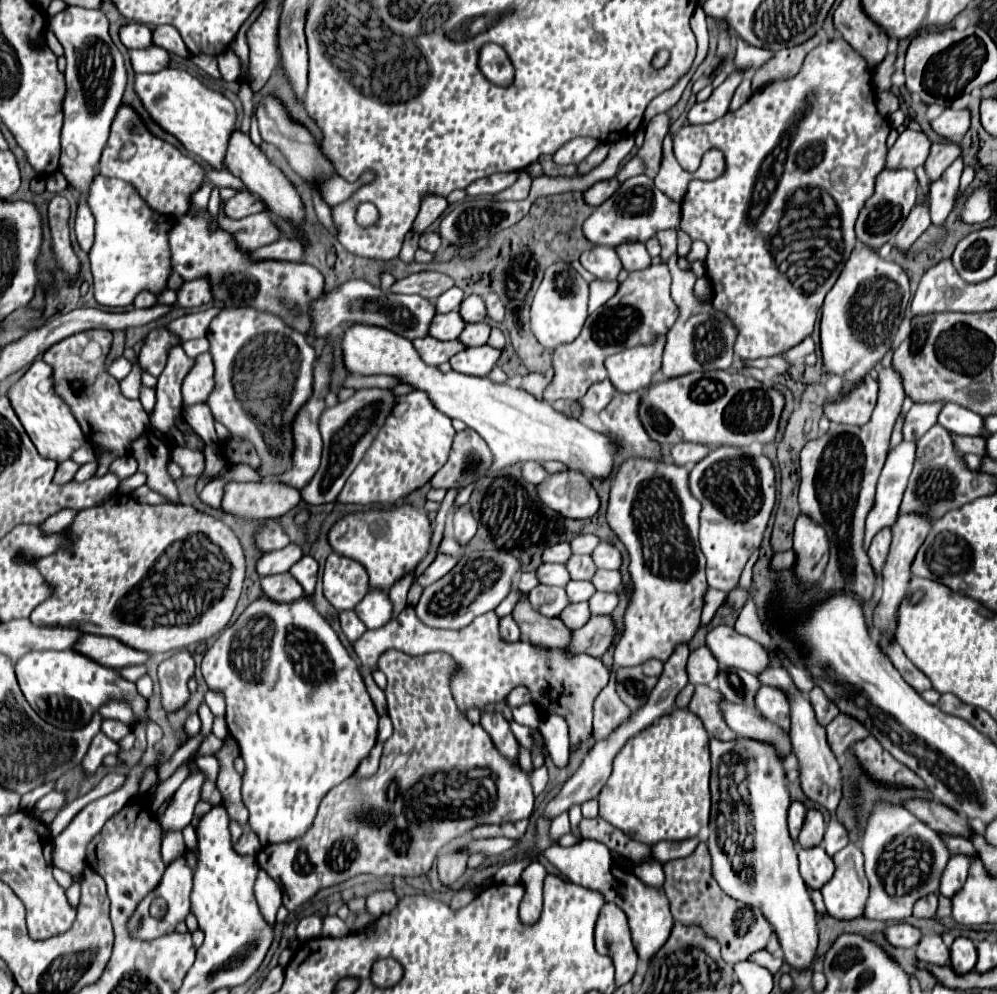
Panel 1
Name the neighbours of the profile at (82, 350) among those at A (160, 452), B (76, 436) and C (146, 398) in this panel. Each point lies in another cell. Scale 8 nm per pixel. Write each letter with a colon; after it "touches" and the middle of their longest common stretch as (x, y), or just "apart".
A: touches (135, 439)
B: touches (64, 399)
C: touches (142, 406)

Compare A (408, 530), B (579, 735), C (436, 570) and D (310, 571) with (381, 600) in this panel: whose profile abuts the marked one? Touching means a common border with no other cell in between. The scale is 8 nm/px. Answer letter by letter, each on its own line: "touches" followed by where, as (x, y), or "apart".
A: touches (378, 589)
B: touches (378, 627)
C: apart
D: apart

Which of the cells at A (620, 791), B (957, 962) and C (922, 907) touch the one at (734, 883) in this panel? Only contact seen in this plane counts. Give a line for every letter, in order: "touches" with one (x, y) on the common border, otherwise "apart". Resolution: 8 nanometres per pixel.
A: touches (709, 782)
B: apart
C: apart

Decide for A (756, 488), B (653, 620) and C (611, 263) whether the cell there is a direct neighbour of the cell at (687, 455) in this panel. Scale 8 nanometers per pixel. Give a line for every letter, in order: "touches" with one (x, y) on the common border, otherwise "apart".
A: touches (700, 459)
B: touches (679, 466)
C: apart

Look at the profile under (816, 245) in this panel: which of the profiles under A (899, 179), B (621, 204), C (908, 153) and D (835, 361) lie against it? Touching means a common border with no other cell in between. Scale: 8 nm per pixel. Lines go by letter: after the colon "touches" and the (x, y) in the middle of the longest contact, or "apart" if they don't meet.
A: touches (862, 207)
B: touches (680, 215)
C: touches (885, 158)
D: touches (837, 277)

